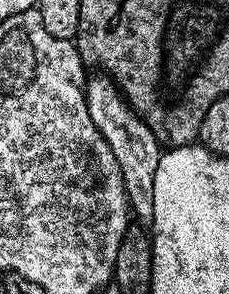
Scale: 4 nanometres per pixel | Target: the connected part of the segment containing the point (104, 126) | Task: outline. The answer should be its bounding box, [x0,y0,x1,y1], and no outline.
[85,76,161,224]

